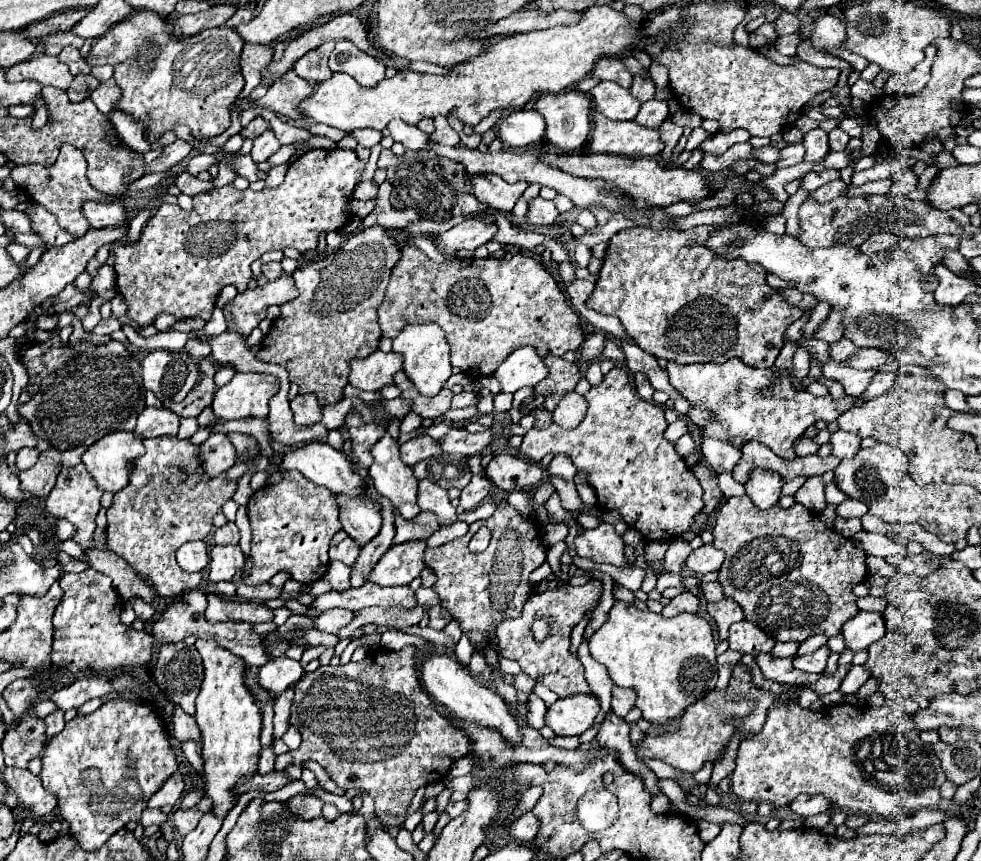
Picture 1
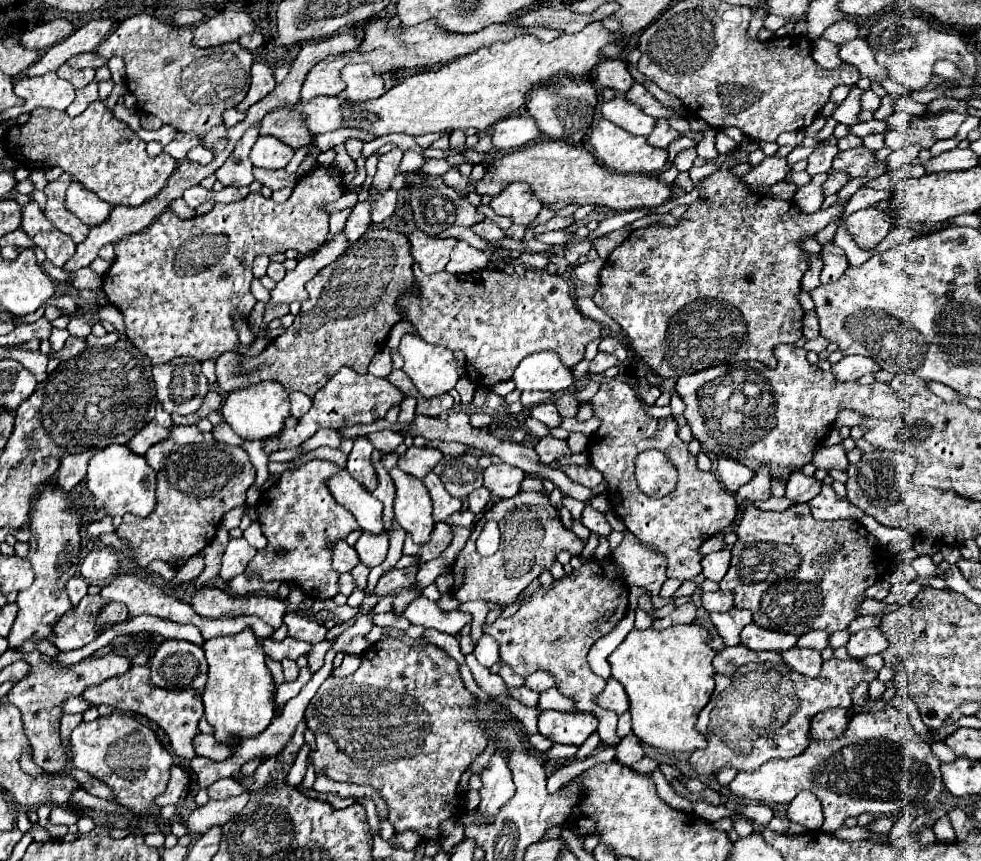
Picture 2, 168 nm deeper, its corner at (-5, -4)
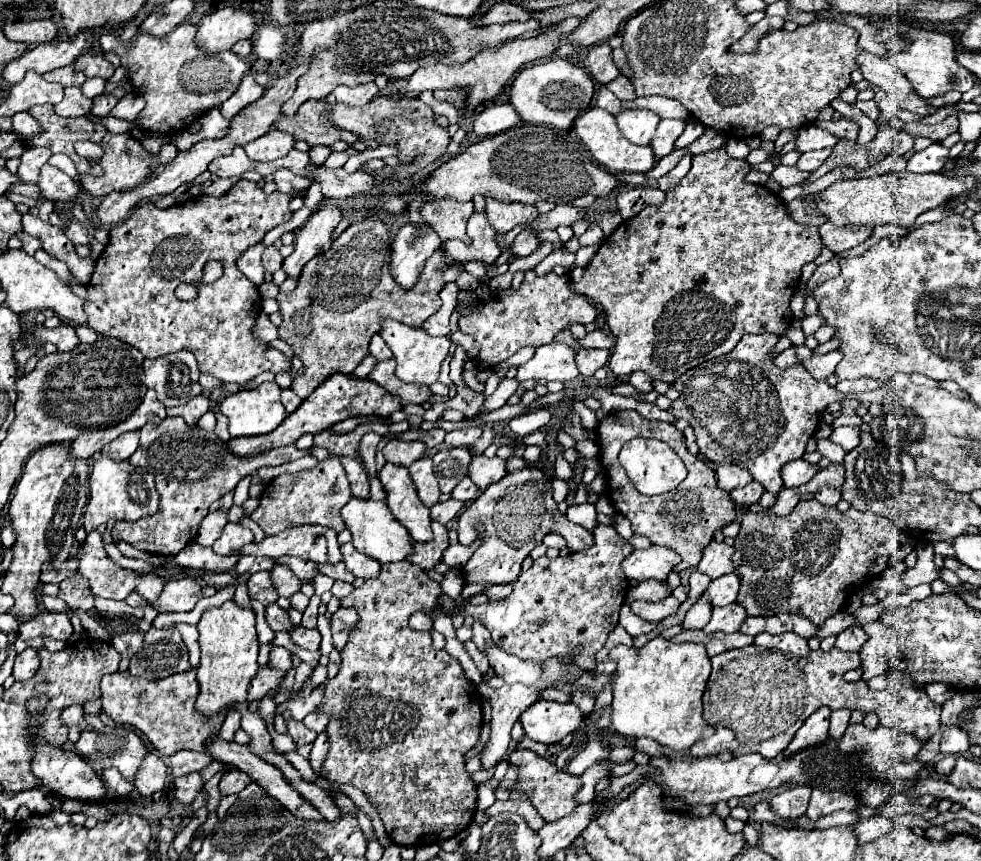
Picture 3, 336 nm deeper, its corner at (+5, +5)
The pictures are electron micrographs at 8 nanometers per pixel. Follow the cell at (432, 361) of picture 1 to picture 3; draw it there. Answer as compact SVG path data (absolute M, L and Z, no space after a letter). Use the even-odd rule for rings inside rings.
M387 319L381 325L379 335L387 341L387 345L393 351L393 359L397 361L397 377L405 383L421 383L421 385L433 385L439 379L439 371L441 371L441 363L449 353L451 341L447 337L433 337L429 335L425 329L415 329L409 327L405 323Z

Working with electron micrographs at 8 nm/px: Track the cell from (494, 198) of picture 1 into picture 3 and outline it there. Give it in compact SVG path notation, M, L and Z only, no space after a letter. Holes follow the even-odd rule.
M485 197L485 211L487 211L489 223L495 227L497 233L507 233L515 225L531 223L539 215L535 205L503 203L503 201L495 201L493 197Z

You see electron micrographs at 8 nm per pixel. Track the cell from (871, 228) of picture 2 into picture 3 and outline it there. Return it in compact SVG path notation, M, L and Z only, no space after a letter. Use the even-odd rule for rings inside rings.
M825 221L819 227L819 235L823 239L823 245L829 247L833 253L841 253L847 249L853 249L855 245L869 239L873 231L873 225L835 225L831 221Z

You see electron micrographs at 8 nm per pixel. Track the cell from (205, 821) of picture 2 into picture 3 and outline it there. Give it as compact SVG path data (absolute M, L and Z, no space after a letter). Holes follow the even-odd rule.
M231 769L219 781L219 791L221 791L221 795L235 795L241 789L245 789L249 783L251 783L251 777L247 777L247 773L243 773L239 769Z

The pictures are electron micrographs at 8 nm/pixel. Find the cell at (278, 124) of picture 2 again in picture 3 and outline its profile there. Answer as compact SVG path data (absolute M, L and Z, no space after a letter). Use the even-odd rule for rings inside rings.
M311 99L311 101L305 101L293 117L281 115L279 121L275 123L275 127L281 127L285 133L291 133L295 139L307 141L309 147L331 145L339 139L347 141L349 145L357 141L355 133L337 129L327 119L323 119L321 117L323 111L325 111L325 103Z

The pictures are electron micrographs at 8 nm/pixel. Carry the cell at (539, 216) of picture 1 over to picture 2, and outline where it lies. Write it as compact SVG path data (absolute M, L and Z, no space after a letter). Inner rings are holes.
M553 216L547 224L541 224L535 228L535 234L545 234L545 232L553 232L553 230L563 230L567 226L571 226L575 220L573 218L557 218Z

